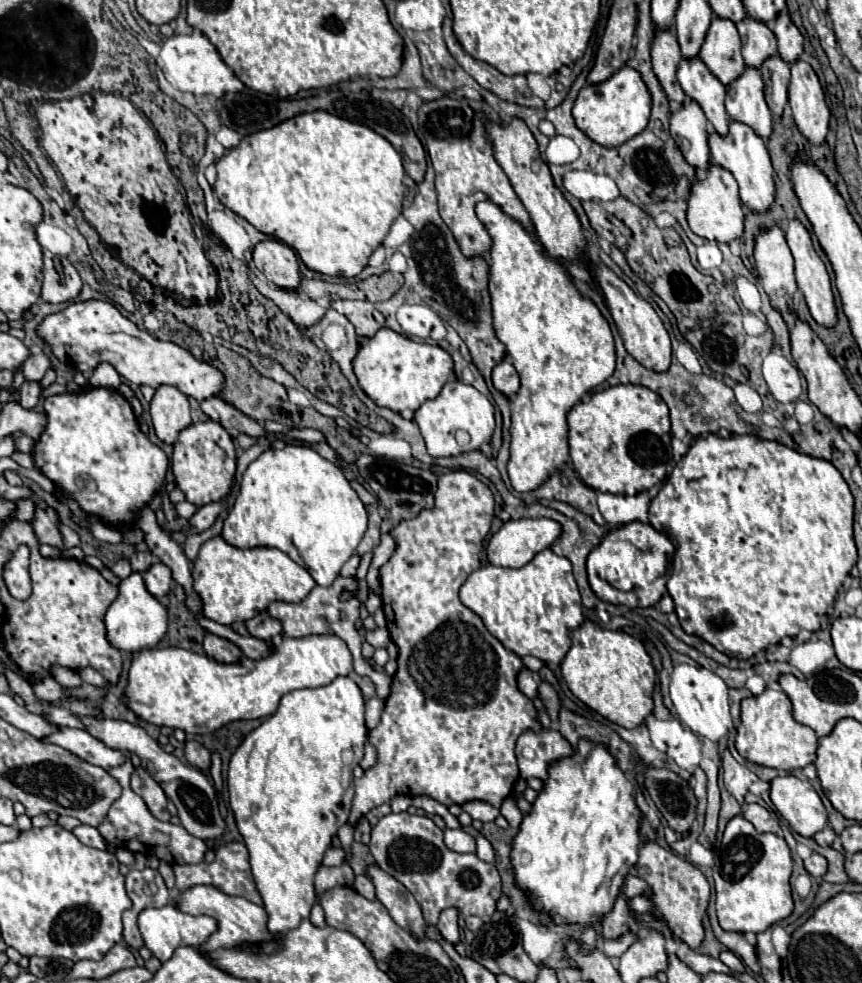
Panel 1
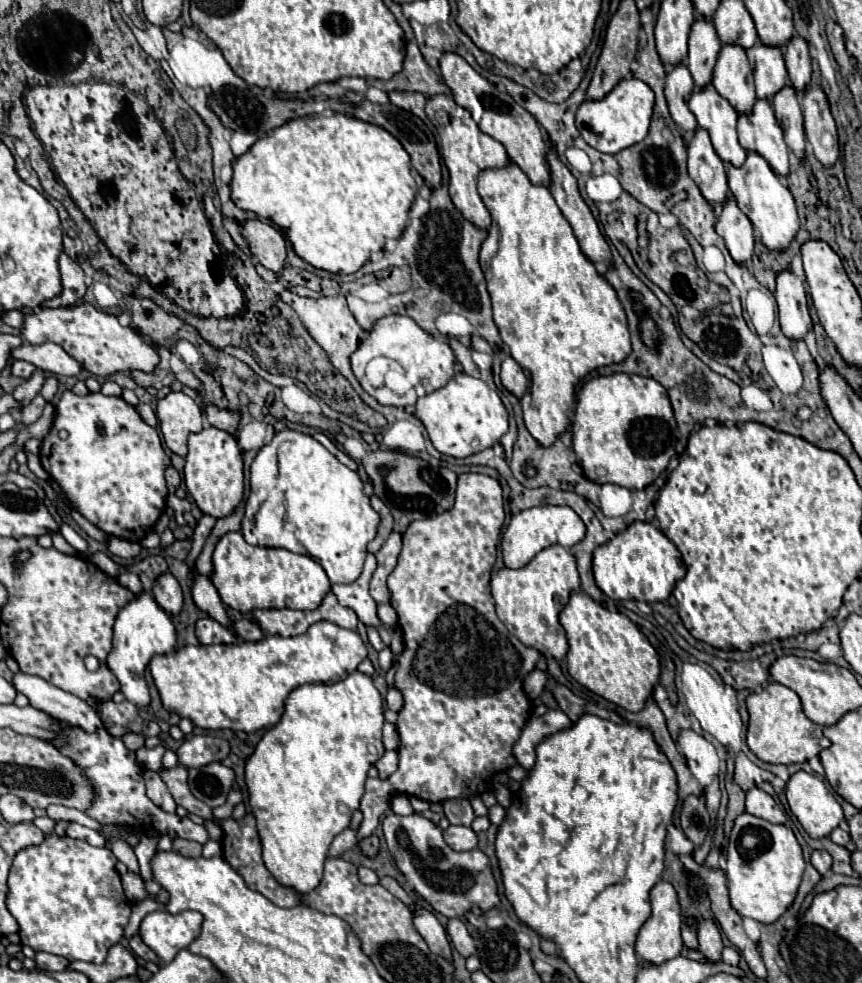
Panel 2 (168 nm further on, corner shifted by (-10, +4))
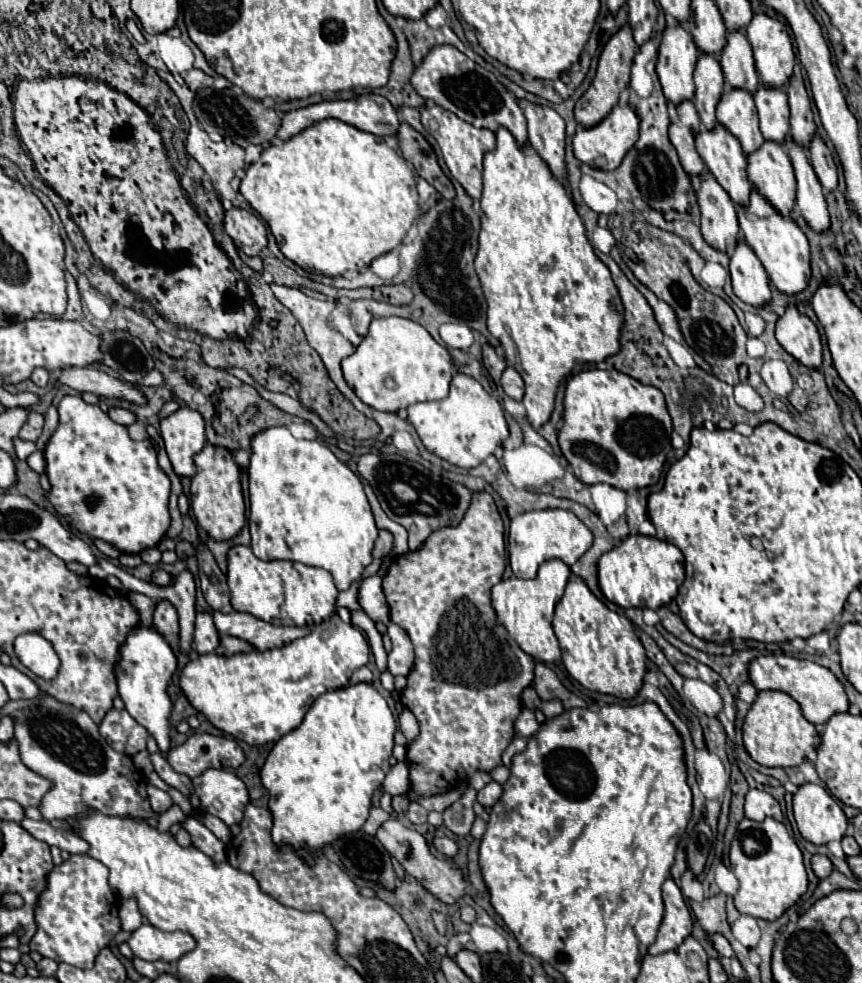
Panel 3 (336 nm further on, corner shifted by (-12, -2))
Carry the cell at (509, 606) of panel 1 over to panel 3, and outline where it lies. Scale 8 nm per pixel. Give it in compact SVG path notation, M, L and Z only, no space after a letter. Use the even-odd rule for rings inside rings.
M546 560L540 564L536 578L522 580L522 578L508 578L498 582L492 588L492 606L498 614L498 620L504 624L504 628L510 632L510 636L518 642L518 646L536 658L538 662L556 662L562 658L558 638L552 630L552 616L554 608L560 602L564 588L570 578L570 566L566 566L562 560Z

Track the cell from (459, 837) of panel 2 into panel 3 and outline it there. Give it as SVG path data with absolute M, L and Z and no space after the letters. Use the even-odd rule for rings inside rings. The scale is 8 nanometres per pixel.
M436 838L434 840L434 848L440 852L440 854L444 854L444 856L450 856L450 858L454 858L456 854L458 854L458 844L452 840L452 838Z

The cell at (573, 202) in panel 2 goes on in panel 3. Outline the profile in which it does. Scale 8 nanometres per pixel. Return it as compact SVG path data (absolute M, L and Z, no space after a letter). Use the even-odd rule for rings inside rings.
M520 100L520 108L528 120L528 142L538 156L550 166L550 172L562 182L568 178L564 158L564 120L550 106L538 106Z

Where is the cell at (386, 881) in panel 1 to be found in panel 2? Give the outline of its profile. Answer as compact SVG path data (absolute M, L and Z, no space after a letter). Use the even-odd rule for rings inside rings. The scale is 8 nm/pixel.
M420 908L418 914L414 916L414 926L420 932L420 936L426 940L428 948L436 954L442 956L444 960L452 962L452 948L446 936L446 930L440 926L440 922L436 920L434 914L430 914L428 910Z

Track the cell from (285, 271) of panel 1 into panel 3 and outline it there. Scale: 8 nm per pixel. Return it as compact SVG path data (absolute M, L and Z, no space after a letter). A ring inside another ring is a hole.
M226 210L224 230L246 256L260 256L260 252L268 248L268 232L264 222L246 210Z

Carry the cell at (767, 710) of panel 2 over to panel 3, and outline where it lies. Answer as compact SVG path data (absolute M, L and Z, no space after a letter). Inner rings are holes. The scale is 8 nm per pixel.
M778 690L758 692L756 702L746 714L742 730L744 730L744 746L752 756L752 760L770 768L800 766L810 756L810 752L818 750L820 746L820 734L814 728L814 724L810 724L802 716L800 704L790 694Z

